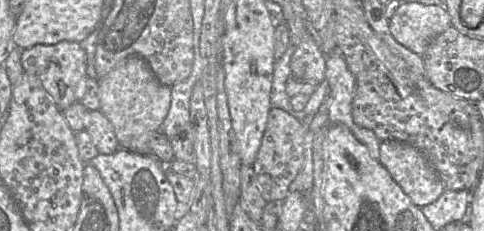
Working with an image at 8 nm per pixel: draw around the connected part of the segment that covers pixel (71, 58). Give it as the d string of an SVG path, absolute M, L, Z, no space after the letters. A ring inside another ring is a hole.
M61 41L54 45L37 44L22 50L21 64L24 73L37 77L55 105L62 111L76 103L77 84L87 76L87 56L77 42Z

